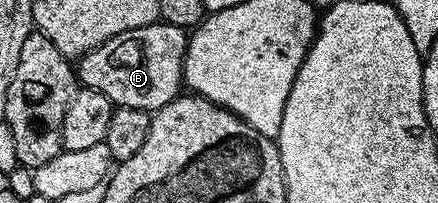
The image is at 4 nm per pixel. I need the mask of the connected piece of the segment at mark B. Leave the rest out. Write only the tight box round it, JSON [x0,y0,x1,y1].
[75,21,189,113]

